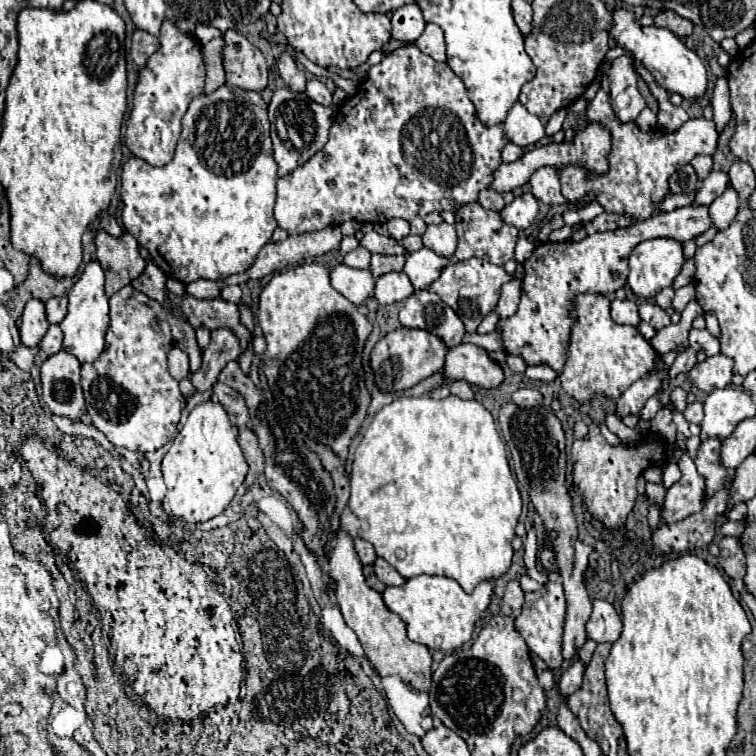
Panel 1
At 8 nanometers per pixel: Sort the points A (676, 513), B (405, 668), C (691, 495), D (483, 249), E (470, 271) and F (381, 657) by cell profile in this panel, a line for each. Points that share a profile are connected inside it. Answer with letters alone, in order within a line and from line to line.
A C
B F
D
E

